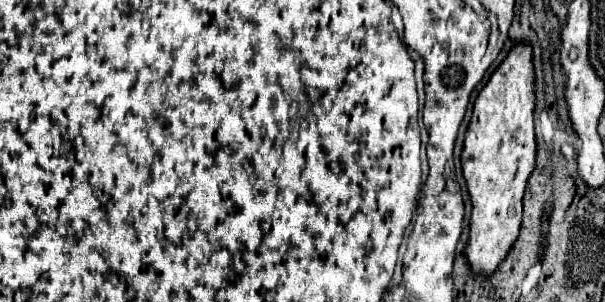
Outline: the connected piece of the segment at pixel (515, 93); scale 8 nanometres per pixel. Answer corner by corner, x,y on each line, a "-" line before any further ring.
518,42
478,94
464,138
462,170
472,198
470,242
466,246
466,256
474,272
490,276
518,236
522,196
536,166
538,148
534,134
534,112
536,74
532,64
532,46
528,42

